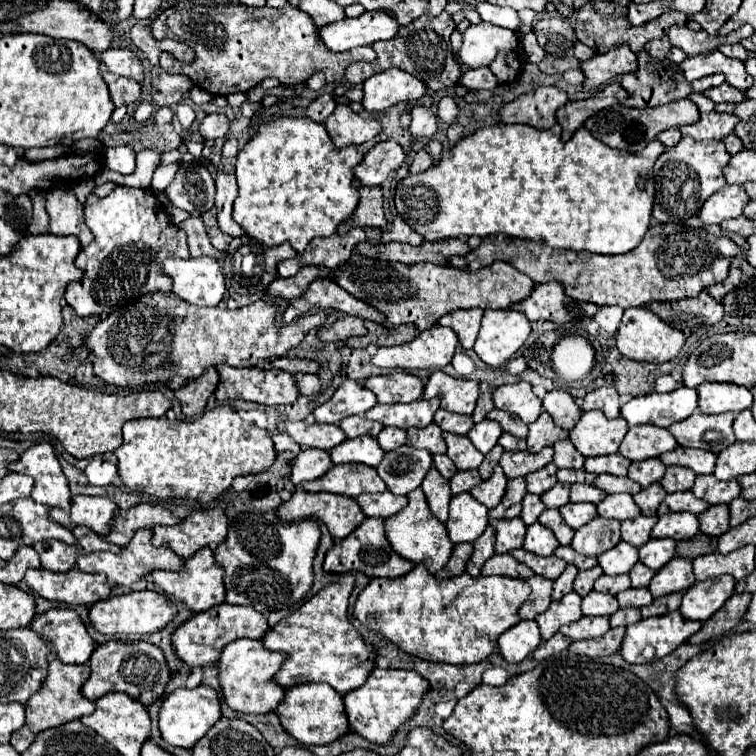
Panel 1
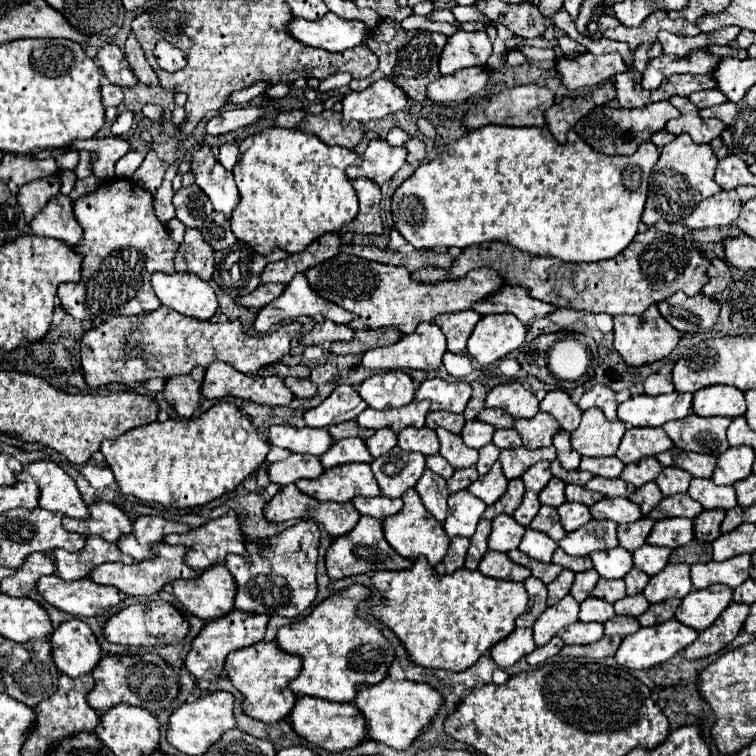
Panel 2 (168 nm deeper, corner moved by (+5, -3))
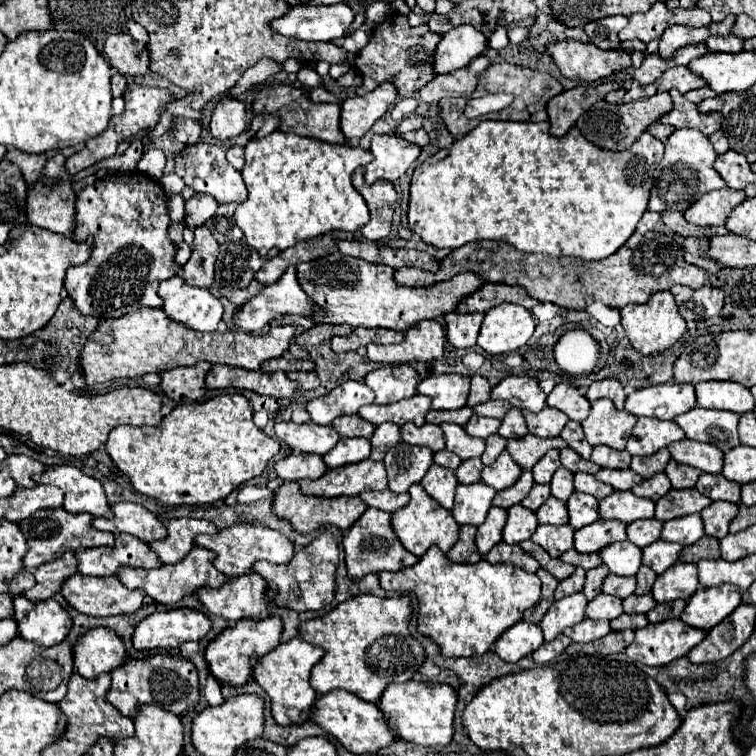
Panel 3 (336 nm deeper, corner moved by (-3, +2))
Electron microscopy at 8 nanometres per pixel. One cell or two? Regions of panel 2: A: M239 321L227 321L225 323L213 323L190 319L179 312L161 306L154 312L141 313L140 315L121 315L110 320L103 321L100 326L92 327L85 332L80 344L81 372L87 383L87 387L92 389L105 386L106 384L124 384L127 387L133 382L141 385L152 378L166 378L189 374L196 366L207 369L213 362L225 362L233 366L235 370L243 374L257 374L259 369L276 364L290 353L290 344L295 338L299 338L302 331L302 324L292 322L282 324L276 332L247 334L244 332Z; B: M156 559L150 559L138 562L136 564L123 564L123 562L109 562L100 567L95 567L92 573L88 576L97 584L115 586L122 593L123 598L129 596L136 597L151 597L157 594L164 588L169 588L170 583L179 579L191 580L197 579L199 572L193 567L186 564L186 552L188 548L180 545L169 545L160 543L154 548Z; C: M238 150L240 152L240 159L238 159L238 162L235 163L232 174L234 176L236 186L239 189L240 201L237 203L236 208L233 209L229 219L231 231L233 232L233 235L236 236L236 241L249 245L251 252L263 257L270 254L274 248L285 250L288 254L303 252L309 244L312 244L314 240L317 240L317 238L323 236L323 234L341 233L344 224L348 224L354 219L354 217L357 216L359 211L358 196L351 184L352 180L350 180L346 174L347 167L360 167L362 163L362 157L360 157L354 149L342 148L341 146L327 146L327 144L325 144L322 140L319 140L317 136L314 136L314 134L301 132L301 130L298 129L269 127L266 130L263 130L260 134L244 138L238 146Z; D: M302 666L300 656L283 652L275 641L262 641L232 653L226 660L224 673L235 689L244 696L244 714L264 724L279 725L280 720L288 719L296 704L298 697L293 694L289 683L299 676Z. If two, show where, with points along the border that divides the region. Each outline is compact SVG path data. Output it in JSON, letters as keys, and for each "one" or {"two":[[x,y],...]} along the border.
{"A":"one","B":"one","C":"one","D":"one"}

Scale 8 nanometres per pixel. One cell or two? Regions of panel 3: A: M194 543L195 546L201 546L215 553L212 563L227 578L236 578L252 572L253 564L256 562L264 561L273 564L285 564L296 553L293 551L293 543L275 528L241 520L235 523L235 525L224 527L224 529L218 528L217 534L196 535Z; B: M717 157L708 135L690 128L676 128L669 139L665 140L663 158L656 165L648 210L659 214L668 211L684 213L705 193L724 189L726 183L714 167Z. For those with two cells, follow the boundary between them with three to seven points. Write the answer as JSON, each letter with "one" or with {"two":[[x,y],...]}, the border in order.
{"A":"one","B":"one"}

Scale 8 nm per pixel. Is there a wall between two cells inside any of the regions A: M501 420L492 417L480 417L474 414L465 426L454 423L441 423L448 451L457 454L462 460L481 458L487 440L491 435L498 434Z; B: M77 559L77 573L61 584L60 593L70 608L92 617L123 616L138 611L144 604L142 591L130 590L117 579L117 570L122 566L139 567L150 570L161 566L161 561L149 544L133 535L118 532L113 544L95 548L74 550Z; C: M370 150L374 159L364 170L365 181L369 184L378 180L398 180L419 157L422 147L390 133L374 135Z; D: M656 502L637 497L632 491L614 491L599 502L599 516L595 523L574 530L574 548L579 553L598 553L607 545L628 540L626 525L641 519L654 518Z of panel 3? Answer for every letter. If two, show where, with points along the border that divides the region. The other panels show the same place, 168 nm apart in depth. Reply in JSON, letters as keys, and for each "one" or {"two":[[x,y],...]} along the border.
{"A":{"two":[[464,426],[464,430],[470,436],[477,436],[484,440]]},"B":{"two":[[77,572],[97,577],[105,575],[115,576]]},"C":"one","D":{"two":[[600,518],[621,520],[626,524]]}}

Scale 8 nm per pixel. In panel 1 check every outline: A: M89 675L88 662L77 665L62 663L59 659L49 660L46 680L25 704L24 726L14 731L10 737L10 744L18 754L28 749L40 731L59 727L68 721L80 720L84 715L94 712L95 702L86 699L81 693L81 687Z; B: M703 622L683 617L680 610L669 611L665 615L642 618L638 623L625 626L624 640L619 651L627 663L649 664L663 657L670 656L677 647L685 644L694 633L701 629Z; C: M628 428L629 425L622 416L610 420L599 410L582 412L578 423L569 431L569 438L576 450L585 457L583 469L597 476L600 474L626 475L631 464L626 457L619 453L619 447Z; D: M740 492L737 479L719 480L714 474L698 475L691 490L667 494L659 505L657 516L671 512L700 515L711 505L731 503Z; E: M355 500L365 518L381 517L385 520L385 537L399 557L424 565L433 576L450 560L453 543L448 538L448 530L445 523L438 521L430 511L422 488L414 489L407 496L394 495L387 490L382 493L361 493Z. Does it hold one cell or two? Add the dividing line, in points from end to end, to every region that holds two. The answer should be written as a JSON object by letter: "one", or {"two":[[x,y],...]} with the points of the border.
{"A":"one","B":"one","C":{"two":[[618,452],[590,455],[585,458]]},"D":{"two":[[691,489],[696,496],[702,498],[710,505]]},"E":{"two":[[407,496],[407,503],[399,511],[384,519]]}}

